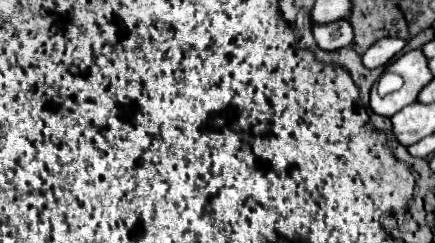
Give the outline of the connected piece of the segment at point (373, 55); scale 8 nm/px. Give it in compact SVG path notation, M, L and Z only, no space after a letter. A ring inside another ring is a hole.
M388 37L388 39L380 39L376 41L364 55L362 55L362 63L368 69L376 69L382 67L386 63L390 63L390 59L400 53L404 49L406 41L398 39L398 37Z

